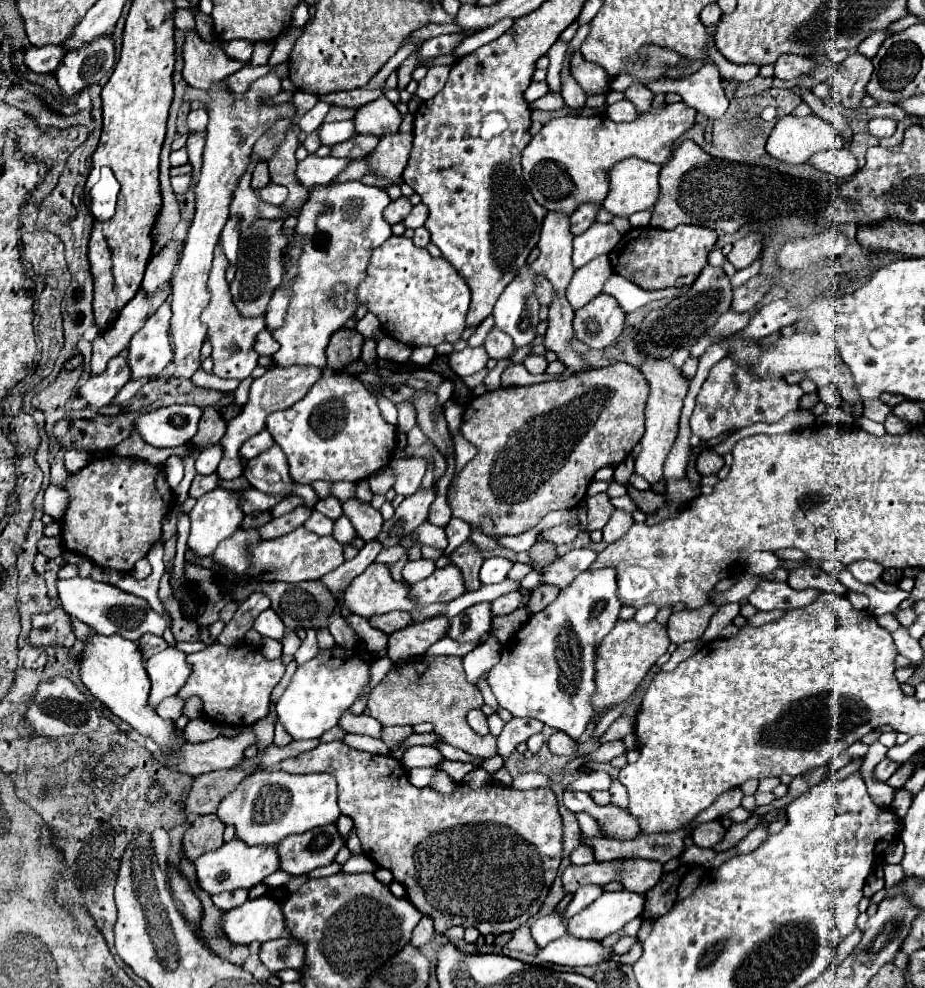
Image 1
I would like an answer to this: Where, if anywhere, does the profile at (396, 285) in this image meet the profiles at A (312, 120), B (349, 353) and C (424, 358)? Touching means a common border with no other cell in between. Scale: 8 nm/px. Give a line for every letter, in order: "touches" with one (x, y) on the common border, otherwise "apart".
A: apart
B: apart
C: touches (425, 345)

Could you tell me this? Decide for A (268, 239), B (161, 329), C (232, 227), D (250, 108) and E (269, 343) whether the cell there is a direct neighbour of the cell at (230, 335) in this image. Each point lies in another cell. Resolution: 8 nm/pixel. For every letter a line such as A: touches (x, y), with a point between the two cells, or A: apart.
A: touches (236, 307)
B: apart
C: touches (224, 253)
D: touches (208, 290)
E: touches (254, 341)

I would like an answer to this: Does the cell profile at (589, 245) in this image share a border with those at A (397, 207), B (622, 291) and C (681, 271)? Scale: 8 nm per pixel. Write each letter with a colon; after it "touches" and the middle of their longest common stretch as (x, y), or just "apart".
A: apart
B: apart
C: touches (616, 245)

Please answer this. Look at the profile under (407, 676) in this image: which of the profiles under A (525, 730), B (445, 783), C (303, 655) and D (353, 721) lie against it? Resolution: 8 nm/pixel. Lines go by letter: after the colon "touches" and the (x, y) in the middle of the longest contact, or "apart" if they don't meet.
A: touches (497, 745)
B: apart
C: apart
D: touches (376, 719)

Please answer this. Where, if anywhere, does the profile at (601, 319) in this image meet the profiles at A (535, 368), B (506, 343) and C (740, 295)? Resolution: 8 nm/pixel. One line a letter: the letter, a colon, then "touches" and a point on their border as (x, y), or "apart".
A: apart
B: apart
C: apart

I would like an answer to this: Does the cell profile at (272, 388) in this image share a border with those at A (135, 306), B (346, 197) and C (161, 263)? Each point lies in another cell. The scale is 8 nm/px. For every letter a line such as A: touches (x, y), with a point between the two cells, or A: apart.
A: apart
B: touches (300, 365)
C: apart

